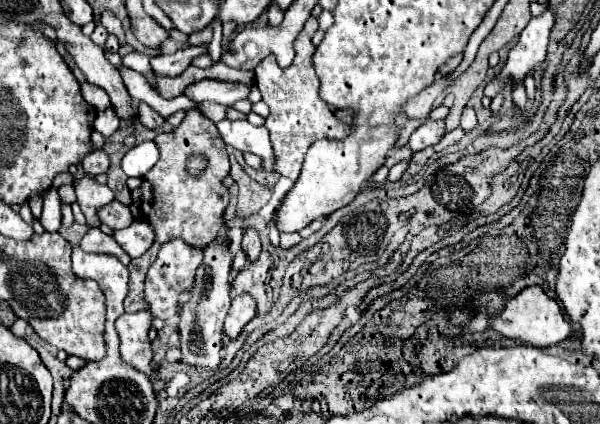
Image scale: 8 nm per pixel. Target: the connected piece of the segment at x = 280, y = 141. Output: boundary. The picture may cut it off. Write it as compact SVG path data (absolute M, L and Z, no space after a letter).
M308 18L302 32L294 40L296 58L294 58L294 64L290 68L286 68L286 70L278 68L276 60L272 60L272 56L268 56L254 70L256 72L256 86L262 92L262 100L270 108L270 114L266 118L266 128L270 130L270 140L272 140L274 154L276 154L276 172L282 176L288 176L292 180L298 178L304 154L312 142L316 142L320 138L342 140L350 134L348 132L350 126L340 122L332 114L328 104L322 102L318 96L318 78L314 74L312 62L310 62L310 58L314 54L312 34L316 30L318 30L316 18Z

